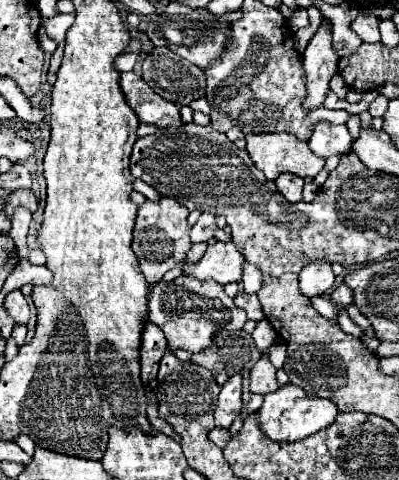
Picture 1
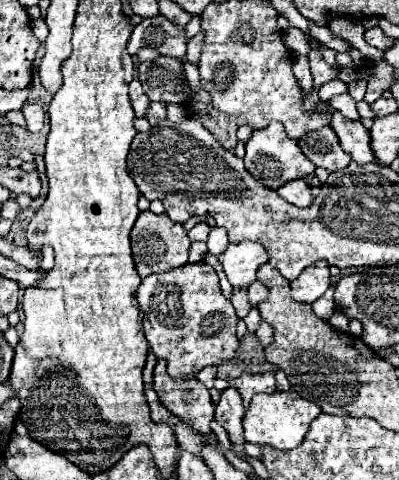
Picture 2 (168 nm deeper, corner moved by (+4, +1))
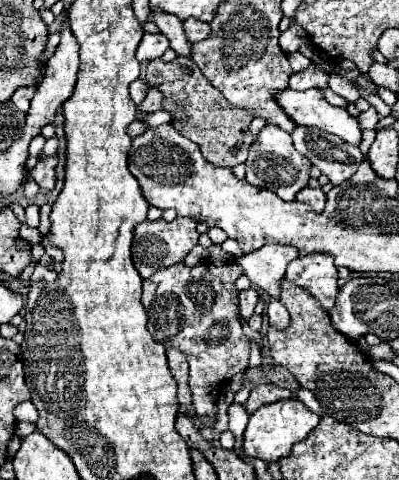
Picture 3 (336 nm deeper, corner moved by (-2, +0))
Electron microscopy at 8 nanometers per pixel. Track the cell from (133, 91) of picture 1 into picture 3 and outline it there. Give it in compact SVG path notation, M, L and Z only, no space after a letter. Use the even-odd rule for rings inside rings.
M134 80L132 84L130 84L130 96L132 96L132 100L136 102L136 104L140 104L144 98L146 98L146 92L148 92L148 84L144 82L144 80Z

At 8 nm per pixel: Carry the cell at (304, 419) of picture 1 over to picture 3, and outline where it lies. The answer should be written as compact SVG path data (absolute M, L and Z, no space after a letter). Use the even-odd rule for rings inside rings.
M280 400L280 404L266 404L258 408L244 430L244 444L242 450L250 458L260 458L266 464L278 462L284 456L290 456L292 444L304 440L320 422L320 416L312 414L300 400Z

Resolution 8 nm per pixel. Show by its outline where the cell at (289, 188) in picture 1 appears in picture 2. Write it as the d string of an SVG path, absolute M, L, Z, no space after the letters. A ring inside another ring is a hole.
M290 181L284 183L282 187L278 187L278 195L284 197L288 203L298 205L298 207L308 207L312 203L312 195L310 195L310 187L304 181Z

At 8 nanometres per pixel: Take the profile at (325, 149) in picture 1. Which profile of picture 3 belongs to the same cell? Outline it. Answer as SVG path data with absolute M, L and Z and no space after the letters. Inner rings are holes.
M296 126L292 140L296 150L310 158L310 162L324 176L328 176L334 186L352 178L364 160L358 146L346 144L338 136L322 132L318 128Z

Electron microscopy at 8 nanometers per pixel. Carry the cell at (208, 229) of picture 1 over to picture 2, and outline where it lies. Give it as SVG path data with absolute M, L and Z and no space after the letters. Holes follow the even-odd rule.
M192 242L189 249L188 263L197 263L202 261L202 257L204 257L204 253L207 251L208 248L205 242Z

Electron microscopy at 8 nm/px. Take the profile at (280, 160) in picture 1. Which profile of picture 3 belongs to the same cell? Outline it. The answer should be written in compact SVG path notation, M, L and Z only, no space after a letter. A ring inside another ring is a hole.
M264 126L250 146L250 154L246 160L246 182L258 188L272 190L274 194L278 194L278 198L292 202L296 194L308 184L310 166L310 160L296 152L292 136L288 132L280 130L278 126Z

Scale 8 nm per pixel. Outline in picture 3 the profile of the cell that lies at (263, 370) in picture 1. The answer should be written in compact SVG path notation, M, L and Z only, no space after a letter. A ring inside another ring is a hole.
M276 384L256 386L256 388L252 390L248 402L246 402L246 412L252 414L252 412L256 412L260 406L264 406L264 404L272 404L272 402L278 402L278 400L286 400L286 398L290 398L290 396L292 396L292 394L290 394L288 390L284 390L284 388L276 386Z

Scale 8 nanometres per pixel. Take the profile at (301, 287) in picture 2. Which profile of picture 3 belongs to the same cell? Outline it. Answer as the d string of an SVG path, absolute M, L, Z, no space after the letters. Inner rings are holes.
M308 254L292 260L286 280L308 290L324 310L332 310L338 294L338 270L328 254Z

